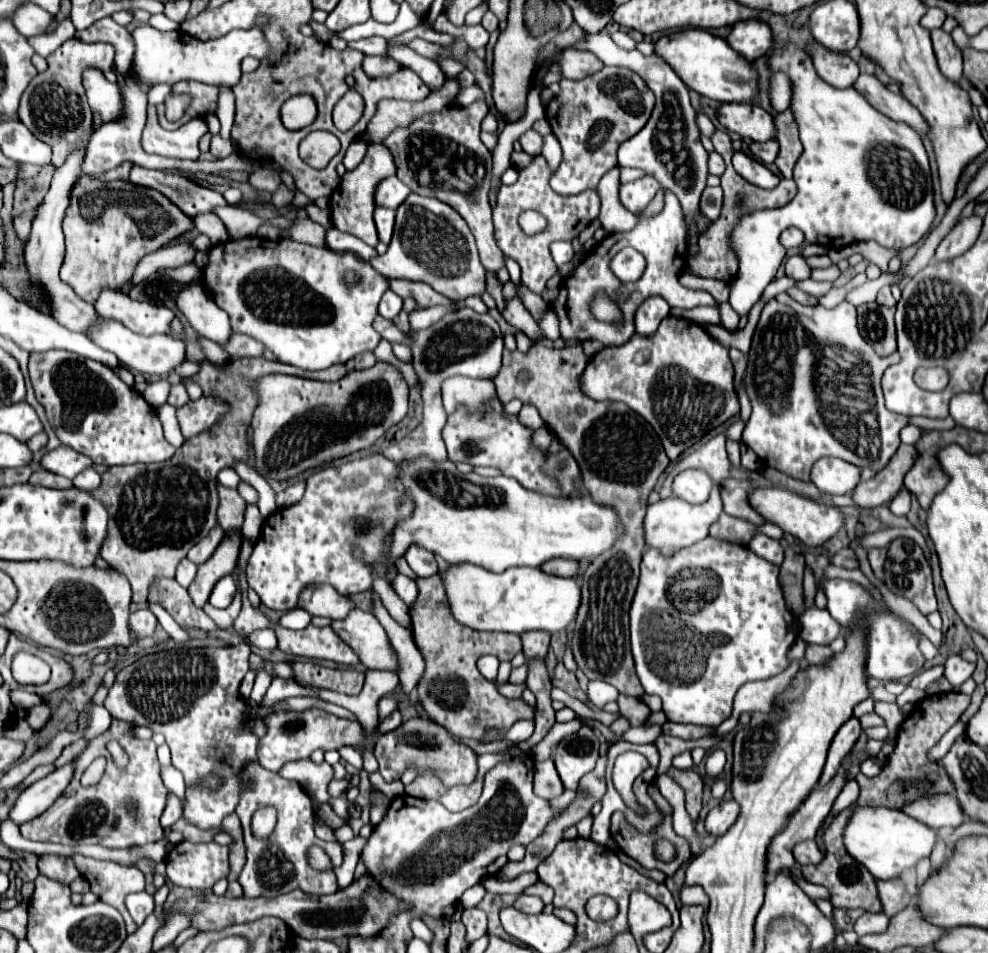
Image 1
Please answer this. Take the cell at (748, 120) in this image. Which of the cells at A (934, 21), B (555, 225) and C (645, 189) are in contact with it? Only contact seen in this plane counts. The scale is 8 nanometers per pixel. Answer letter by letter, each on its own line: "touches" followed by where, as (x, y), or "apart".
A: apart
B: apart
C: apart

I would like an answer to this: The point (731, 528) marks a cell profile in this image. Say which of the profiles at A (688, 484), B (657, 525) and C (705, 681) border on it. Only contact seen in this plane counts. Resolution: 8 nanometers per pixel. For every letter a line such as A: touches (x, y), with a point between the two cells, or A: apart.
A: apart
B: touches (713, 522)
C: touches (727, 540)

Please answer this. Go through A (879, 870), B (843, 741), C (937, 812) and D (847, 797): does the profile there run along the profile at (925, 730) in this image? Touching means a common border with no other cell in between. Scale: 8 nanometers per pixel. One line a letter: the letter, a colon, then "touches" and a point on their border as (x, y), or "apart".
A: touches (877, 806)
B: apart
C: touches (926, 795)
D: touches (858, 790)

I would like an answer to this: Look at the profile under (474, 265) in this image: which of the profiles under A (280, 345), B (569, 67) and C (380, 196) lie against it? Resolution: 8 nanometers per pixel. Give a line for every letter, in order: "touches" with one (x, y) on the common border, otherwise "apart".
A: touches (379, 273)
B: apart
C: touches (403, 201)

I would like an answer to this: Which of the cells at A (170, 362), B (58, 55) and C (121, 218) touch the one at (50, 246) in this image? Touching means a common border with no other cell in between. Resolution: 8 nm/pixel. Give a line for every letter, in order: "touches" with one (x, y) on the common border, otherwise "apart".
A: touches (91, 324)
B: touches (66, 159)
C: touches (64, 247)

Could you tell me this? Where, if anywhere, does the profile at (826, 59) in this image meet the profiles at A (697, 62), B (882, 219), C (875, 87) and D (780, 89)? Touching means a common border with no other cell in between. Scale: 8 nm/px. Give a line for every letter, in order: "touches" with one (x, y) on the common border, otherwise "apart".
A: apart
B: touches (823, 79)
C: touches (855, 79)
D: apart

